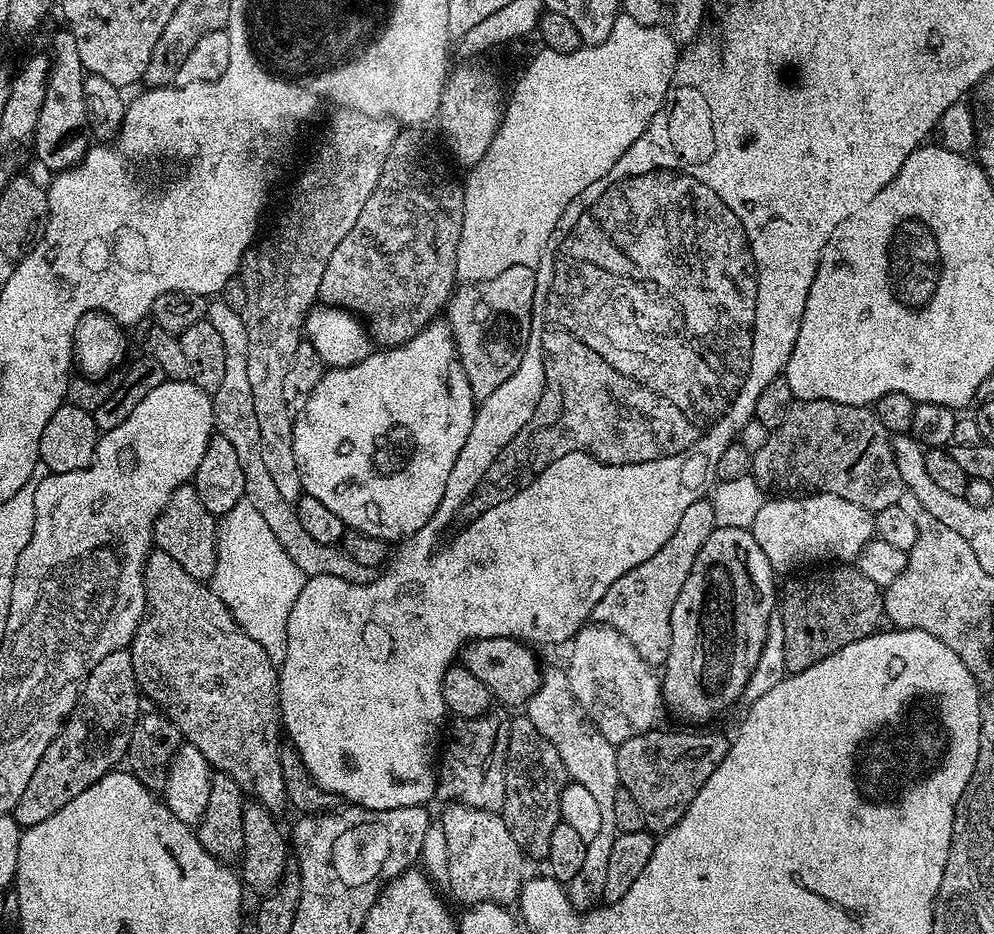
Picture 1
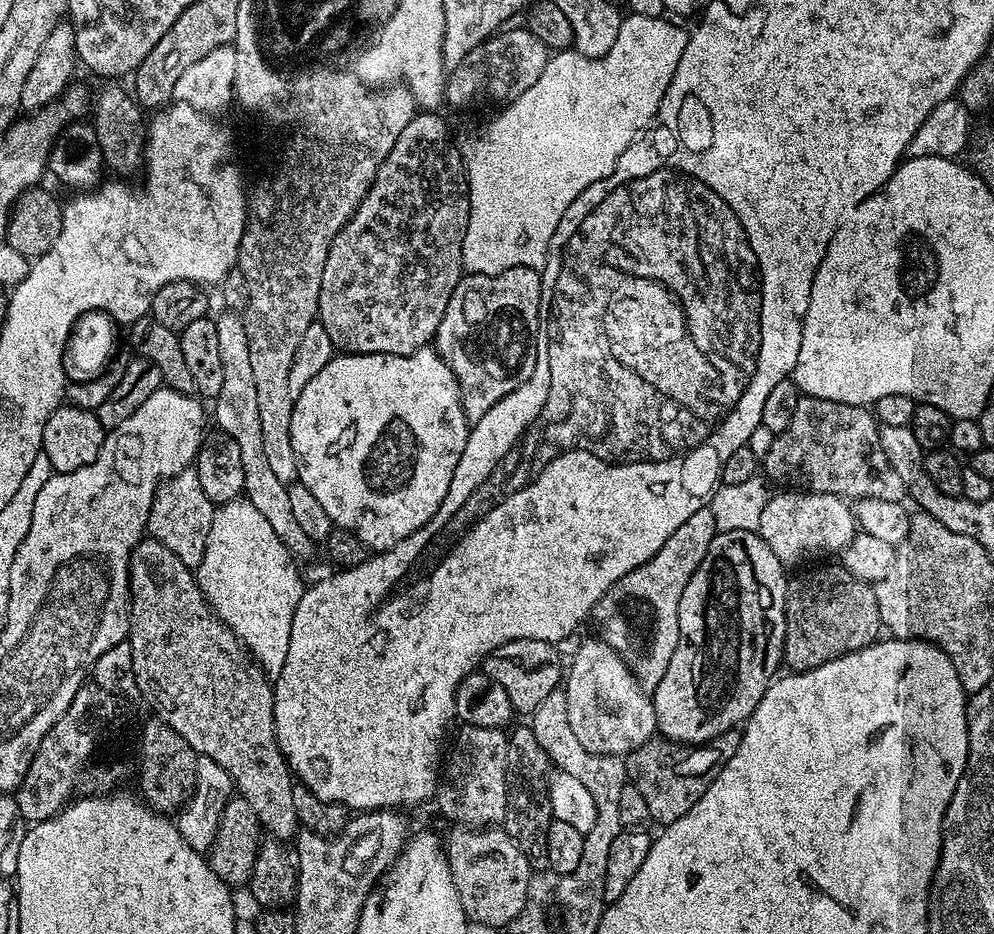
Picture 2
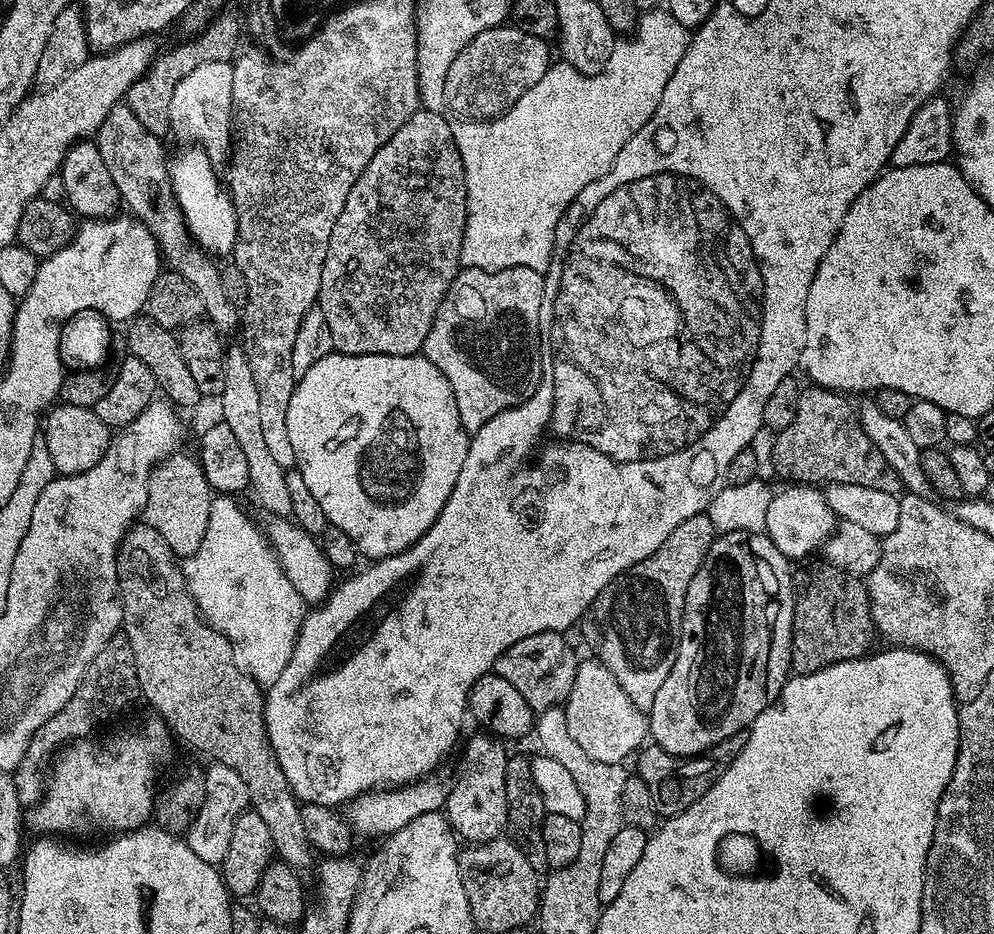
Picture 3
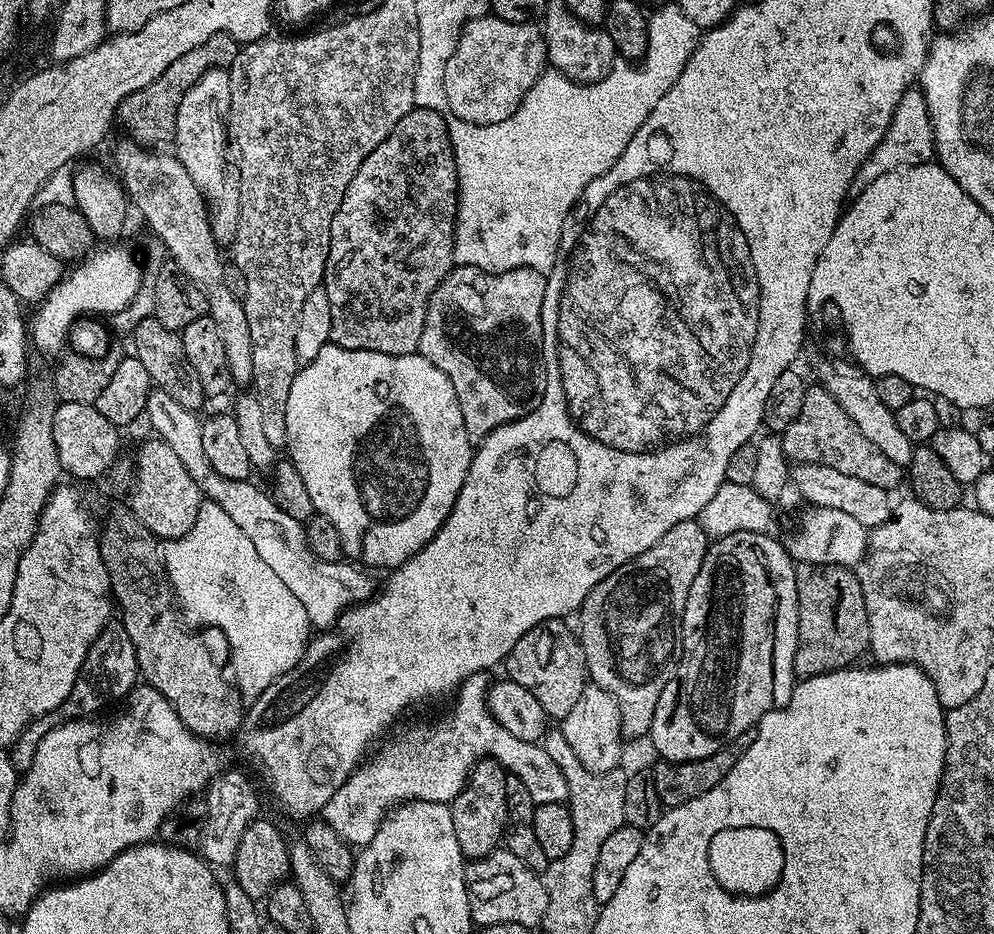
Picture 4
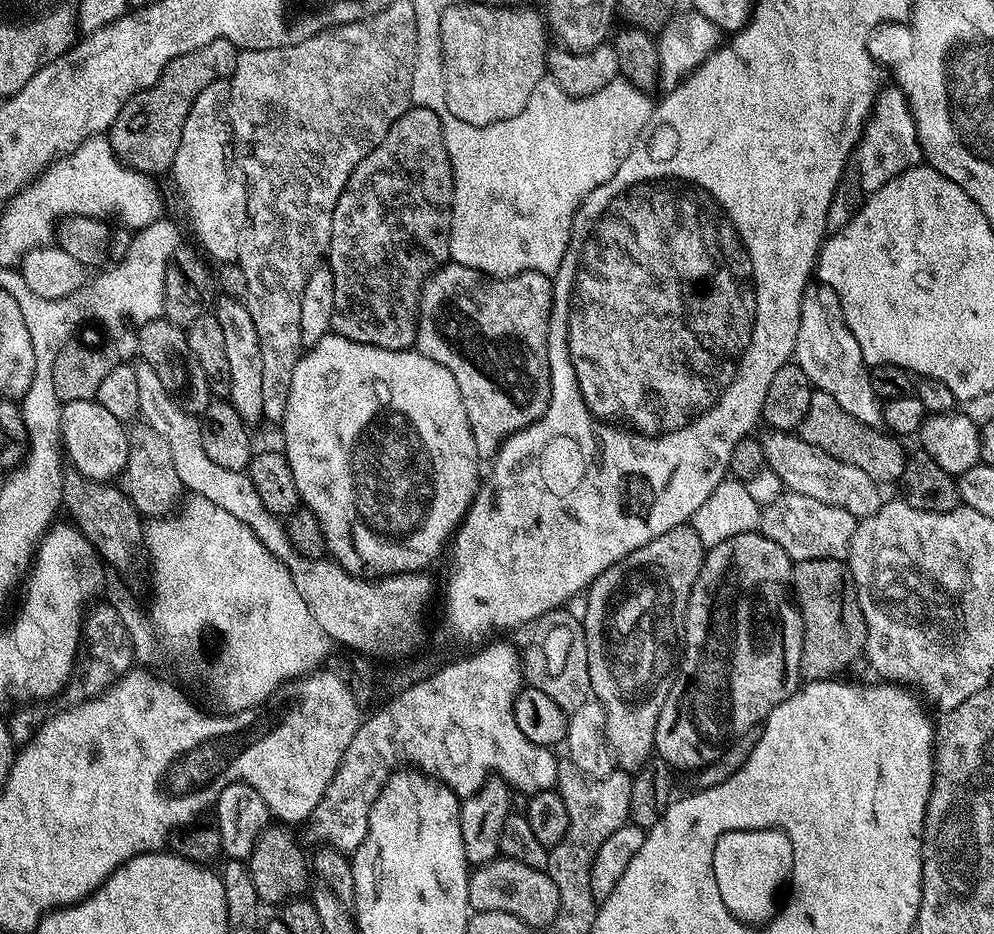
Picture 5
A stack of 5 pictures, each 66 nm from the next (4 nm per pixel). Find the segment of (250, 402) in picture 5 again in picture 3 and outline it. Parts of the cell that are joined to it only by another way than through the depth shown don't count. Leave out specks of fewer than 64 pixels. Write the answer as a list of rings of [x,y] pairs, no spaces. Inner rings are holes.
[[[127,102],[115,104],[106,118],[102,118],[102,126],[95,132],[94,141],[110,177],[117,186],[123,207],[131,215],[143,222],[152,231],[156,243],[160,245],[163,259],[168,260],[179,276],[184,276],[194,290],[198,290],[198,298],[202,298],[204,316],[220,329],[221,333],[237,331],[242,316],[238,306],[226,298],[226,290],[222,290],[220,268],[209,253],[201,250],[190,239],[188,224],[172,195],[172,182],[168,175],[169,157],[164,157],[161,137],[155,136],[138,118],[134,110],[130,110]]]

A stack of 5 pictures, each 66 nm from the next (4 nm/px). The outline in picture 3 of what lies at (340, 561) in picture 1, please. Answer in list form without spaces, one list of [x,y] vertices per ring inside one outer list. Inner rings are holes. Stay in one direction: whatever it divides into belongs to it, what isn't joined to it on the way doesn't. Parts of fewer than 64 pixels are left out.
[[[229,347],[224,353],[224,385],[218,397],[222,423],[230,426],[234,438],[238,438],[242,450],[246,453],[246,467],[250,469],[248,488],[252,496],[268,511],[269,517],[291,517],[290,494],[286,491],[285,468],[274,462],[266,441],[262,435],[260,412],[258,410],[258,386],[254,386],[254,374],[250,370],[250,362],[243,347]]]

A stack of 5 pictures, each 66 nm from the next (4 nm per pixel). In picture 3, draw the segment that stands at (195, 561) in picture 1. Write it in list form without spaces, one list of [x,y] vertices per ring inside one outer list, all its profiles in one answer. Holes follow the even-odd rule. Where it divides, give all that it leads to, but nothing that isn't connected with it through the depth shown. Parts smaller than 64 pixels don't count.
[[[177,450],[157,464],[156,469],[150,474],[148,489],[146,490],[146,504],[142,513],[143,523],[149,524],[162,538],[166,538],[166,546],[176,553],[177,557],[187,558],[192,556],[202,544],[206,534],[206,522],[210,522],[210,506],[214,493],[206,482],[206,474],[202,474],[199,459],[195,455],[187,456],[184,450]]]

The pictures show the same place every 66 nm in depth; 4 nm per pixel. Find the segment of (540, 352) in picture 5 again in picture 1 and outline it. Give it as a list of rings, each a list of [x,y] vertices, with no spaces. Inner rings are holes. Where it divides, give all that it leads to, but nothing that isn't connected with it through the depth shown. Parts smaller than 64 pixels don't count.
[[[510,266],[510,270],[502,270],[498,278],[473,284],[461,283],[452,293],[446,309],[446,323],[452,334],[452,341],[456,343],[456,353],[462,370],[466,370],[472,396],[478,402],[490,398],[490,394],[494,394],[494,390],[498,390],[498,386],[502,386],[502,382],[506,382],[506,378],[510,378],[514,370],[522,366],[522,356],[526,354],[526,346],[530,338],[535,285],[535,268]]]

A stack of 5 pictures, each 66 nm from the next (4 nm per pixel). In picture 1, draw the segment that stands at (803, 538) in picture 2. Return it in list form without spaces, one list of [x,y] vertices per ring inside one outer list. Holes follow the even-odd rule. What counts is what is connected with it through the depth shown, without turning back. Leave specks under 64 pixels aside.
[[[825,492],[796,495],[800,494],[772,498],[776,500],[765,499],[750,529],[754,542],[762,546],[777,574],[788,574],[784,572],[799,564],[808,564],[811,560],[840,562],[843,552],[849,552],[853,558],[859,557],[860,551],[873,539],[874,516],[862,506]]]

